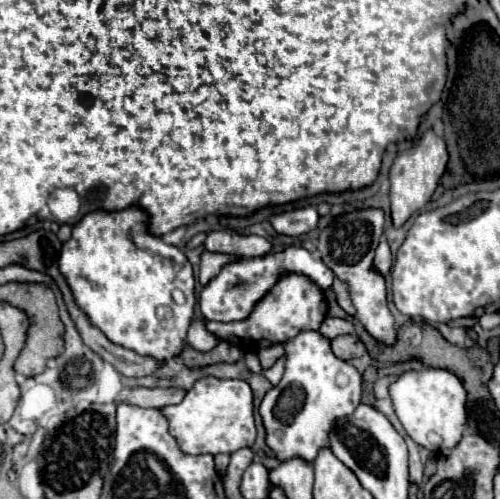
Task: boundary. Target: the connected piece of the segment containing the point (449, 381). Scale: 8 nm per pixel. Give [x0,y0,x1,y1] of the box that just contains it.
[389,367,467,451]

